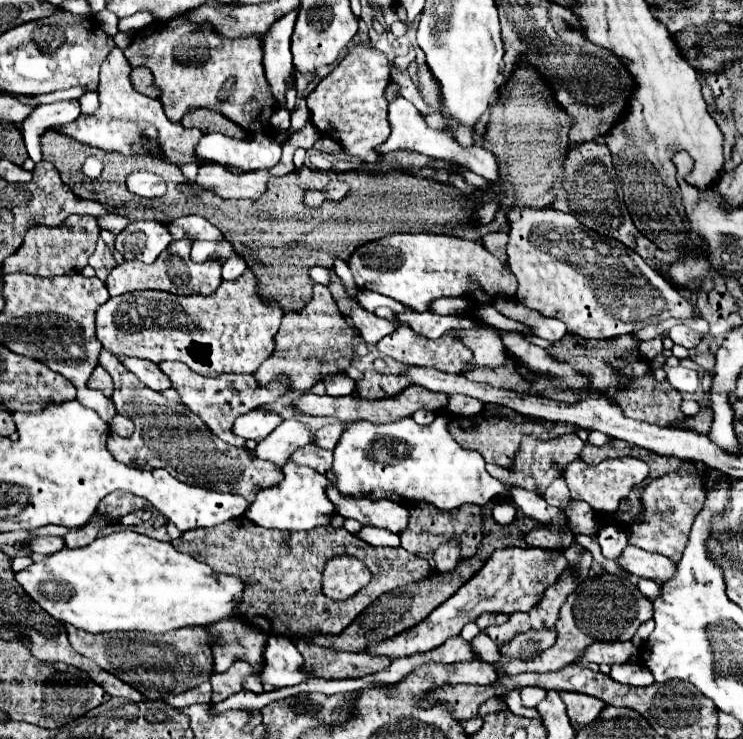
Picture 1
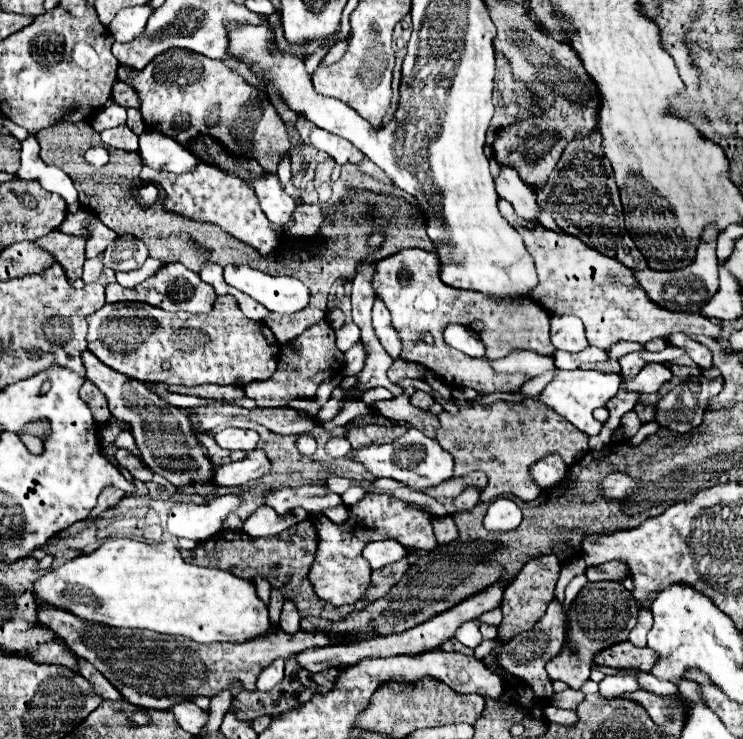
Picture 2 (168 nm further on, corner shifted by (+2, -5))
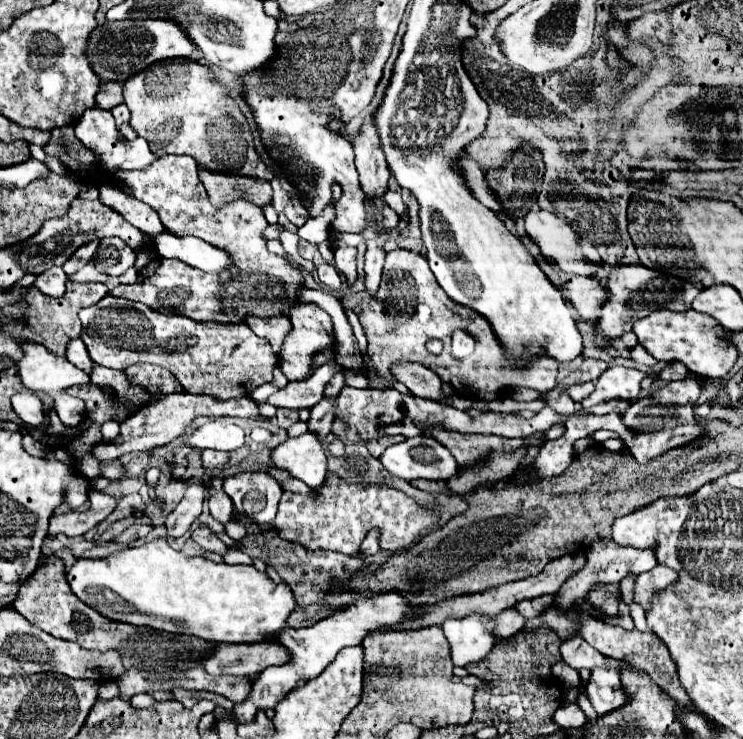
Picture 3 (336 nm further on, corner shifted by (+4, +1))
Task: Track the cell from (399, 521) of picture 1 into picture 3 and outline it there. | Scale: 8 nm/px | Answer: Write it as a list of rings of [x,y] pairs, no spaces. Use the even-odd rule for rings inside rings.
[[[248,472],[248,474],[228,476],[228,478],[224,478],[224,490],[232,498],[234,508],[258,524],[270,524],[276,518],[278,500],[284,492],[282,486],[278,484],[278,480],[274,476],[270,476],[268,472]]]

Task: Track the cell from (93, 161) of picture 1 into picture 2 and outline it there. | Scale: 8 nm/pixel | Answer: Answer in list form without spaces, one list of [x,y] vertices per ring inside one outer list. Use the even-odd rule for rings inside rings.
[[[94,147],[90,148],[86,154],[86,161],[95,167],[96,169],[100,169],[105,166],[109,161],[108,150],[105,147]]]

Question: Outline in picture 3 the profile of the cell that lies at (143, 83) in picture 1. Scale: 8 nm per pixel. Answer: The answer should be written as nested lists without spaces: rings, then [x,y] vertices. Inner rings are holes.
[[[102,82],[100,84],[100,94],[96,96],[96,106],[112,110],[114,106],[122,104],[124,96],[122,96],[122,86],[118,82]]]

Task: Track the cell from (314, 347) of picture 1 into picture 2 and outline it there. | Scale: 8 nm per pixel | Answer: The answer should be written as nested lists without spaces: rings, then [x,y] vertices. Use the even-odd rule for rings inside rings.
[[[320,320],[320,324],[314,324],[314,328],[308,328],[298,338],[294,338],[294,344],[298,344],[296,352],[284,350],[282,358],[278,362],[278,370],[274,376],[266,382],[252,382],[244,386],[244,394],[252,398],[260,408],[294,408],[300,412],[306,412],[314,416],[318,410],[310,400],[314,398],[320,382],[328,376],[338,374],[342,368],[342,352],[336,348],[334,330],[326,320]],[[306,398],[306,400],[304,400]]]

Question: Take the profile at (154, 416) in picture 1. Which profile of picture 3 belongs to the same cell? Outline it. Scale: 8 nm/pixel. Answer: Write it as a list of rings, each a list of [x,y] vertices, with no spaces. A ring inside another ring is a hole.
[[[80,338],[68,342],[66,354],[68,354],[68,356],[66,356],[68,362],[72,362],[72,364],[78,366],[78,368],[82,368],[86,374],[92,374],[94,362],[92,362],[92,358],[88,356],[88,350],[86,350],[86,346],[84,346],[84,342],[82,342]]]

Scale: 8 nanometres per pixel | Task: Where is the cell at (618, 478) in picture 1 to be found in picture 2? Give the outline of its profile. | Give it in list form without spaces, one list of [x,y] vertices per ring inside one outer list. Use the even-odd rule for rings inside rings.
[[[612,472],[606,476],[604,484],[602,484],[602,496],[606,500],[610,498],[616,498],[616,500],[622,500],[626,496],[628,490],[636,488],[638,482],[634,478],[630,478],[628,474],[622,474],[622,472]]]

